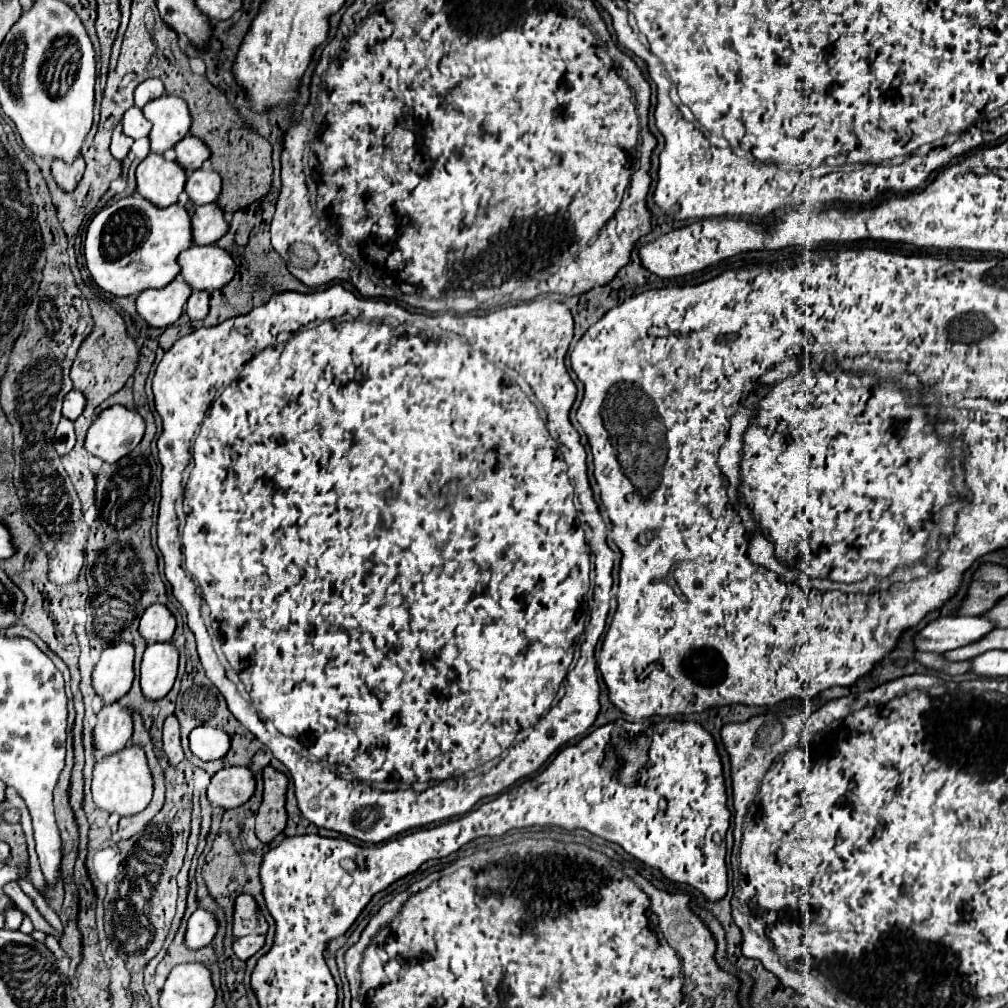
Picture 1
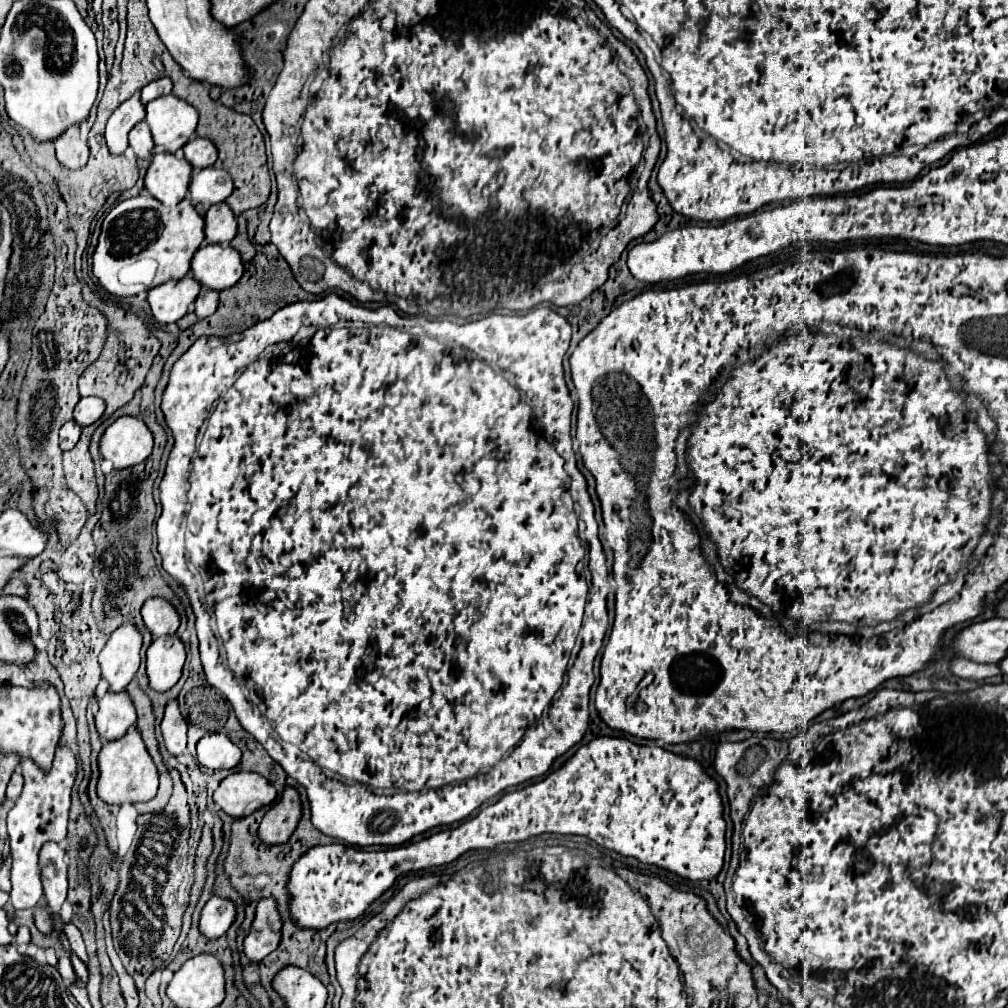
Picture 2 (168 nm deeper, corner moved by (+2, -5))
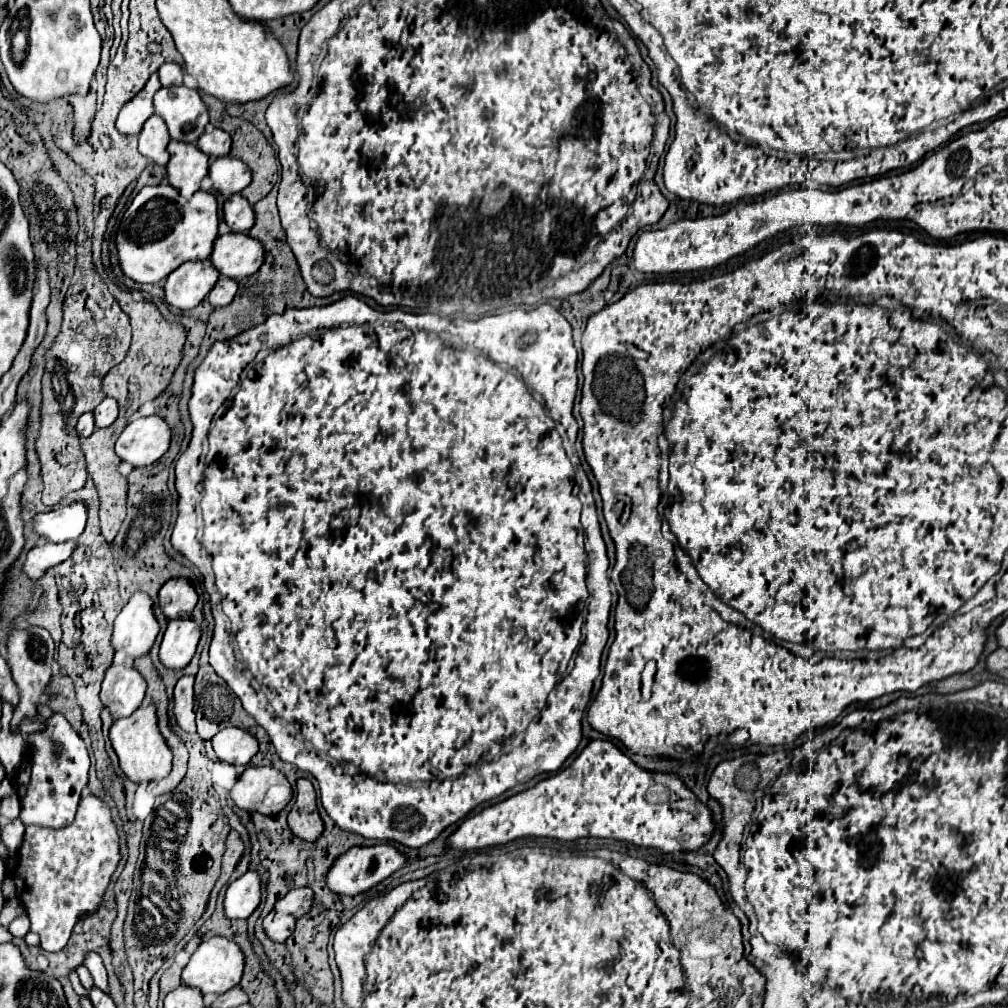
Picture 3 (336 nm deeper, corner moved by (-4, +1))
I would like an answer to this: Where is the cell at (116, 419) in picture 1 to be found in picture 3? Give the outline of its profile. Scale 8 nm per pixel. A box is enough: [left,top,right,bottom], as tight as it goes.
[116,415,172,467]

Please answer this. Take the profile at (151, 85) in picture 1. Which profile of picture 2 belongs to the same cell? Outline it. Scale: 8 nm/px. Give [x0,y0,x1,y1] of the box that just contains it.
[140,77,172,105]

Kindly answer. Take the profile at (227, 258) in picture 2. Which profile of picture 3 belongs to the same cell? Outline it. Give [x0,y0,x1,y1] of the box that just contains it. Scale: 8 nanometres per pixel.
[210,233,264,279]

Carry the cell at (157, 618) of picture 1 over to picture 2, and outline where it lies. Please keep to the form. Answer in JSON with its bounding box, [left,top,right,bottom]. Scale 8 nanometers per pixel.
[142,597,180,639]

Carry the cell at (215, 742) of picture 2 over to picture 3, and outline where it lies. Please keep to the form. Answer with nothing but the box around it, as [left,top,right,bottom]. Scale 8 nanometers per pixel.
[212,727,258,765]

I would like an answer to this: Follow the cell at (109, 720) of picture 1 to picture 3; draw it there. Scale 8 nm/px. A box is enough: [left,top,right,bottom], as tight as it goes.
[100,665,146,719]

